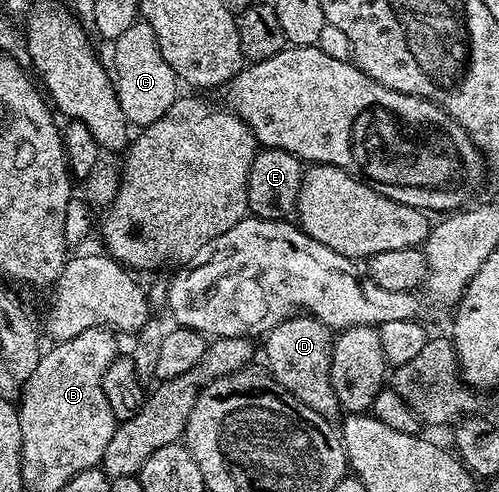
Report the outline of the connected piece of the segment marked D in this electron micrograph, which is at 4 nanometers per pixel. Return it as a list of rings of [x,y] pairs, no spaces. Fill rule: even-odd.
[[[293,316],[279,322],[268,331],[264,342],[264,354],[268,357],[267,369],[302,404],[314,408],[323,418],[335,419],[342,407],[332,383],[332,344],[333,331],[311,316]]]

